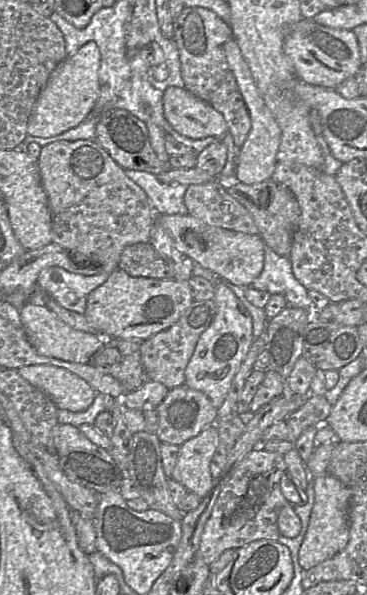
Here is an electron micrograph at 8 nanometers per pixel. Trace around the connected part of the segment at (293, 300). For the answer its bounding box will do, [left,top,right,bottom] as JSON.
[251,244,312,310]

